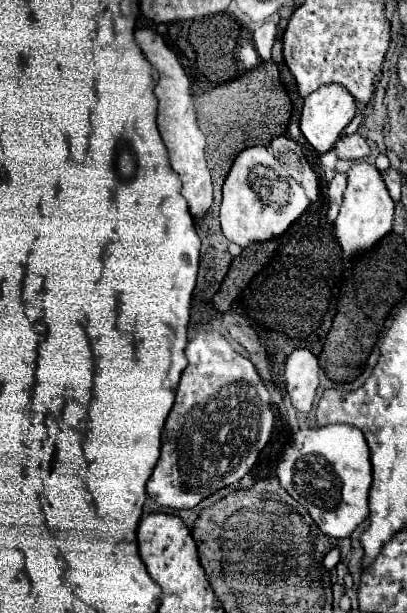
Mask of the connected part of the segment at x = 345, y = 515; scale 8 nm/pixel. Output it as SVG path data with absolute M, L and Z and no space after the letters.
M355 426L301 428L283 450L277 478L293 500L307 508L325 536L347 538L369 516L371 460L365 436Z

